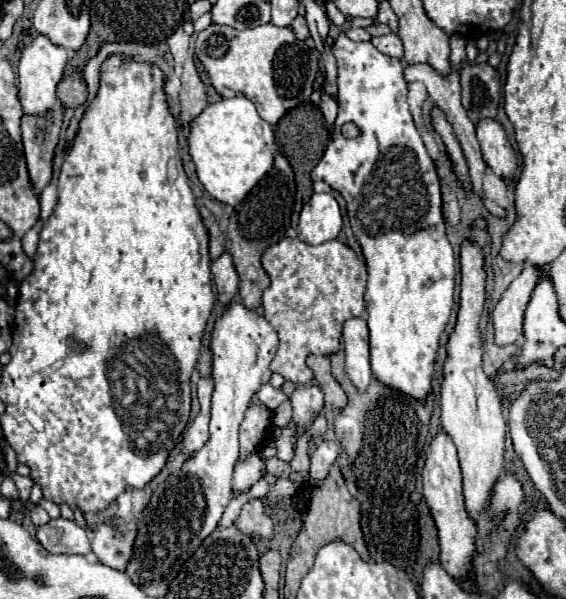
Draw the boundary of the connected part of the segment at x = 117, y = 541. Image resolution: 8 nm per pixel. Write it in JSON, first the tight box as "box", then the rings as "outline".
{"box":[91,517,135,571],"outline":[[[119,517],[113,523],[101,523],[91,537],[91,549],[101,563],[123,571],[127,567],[127,559],[131,559],[131,547],[135,543],[135,523],[127,523]]]}

